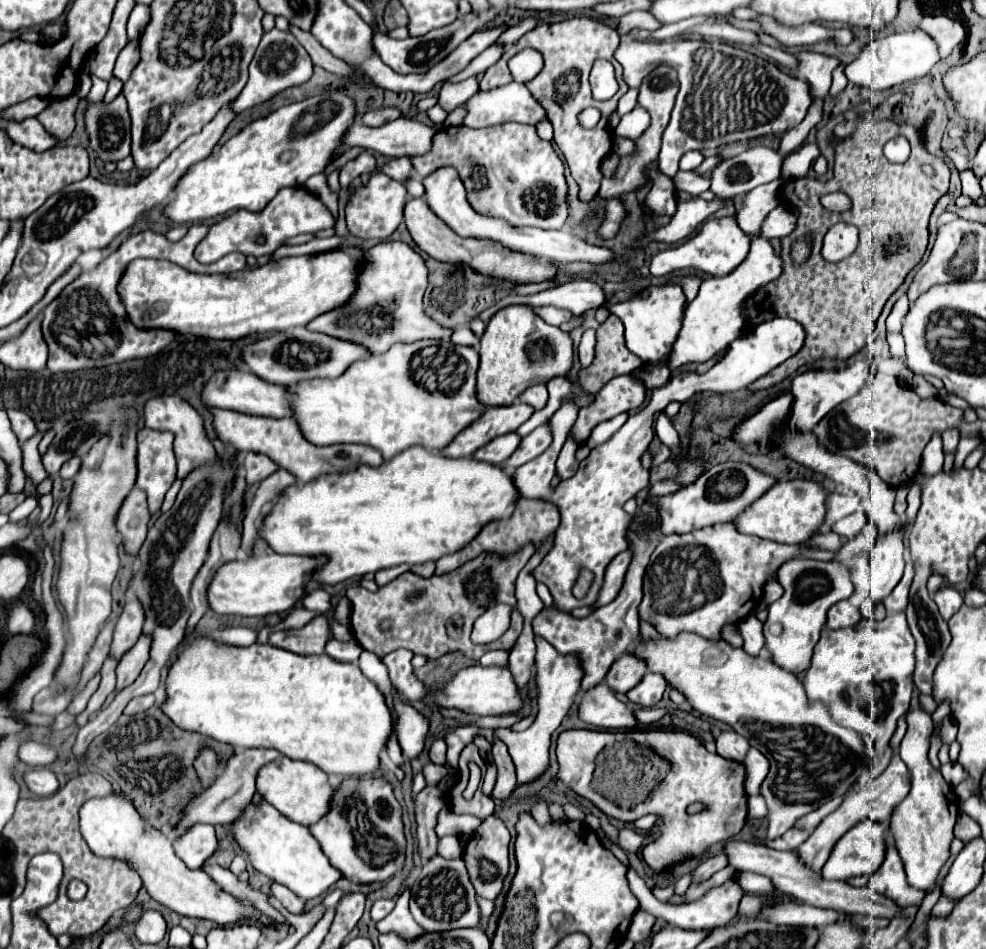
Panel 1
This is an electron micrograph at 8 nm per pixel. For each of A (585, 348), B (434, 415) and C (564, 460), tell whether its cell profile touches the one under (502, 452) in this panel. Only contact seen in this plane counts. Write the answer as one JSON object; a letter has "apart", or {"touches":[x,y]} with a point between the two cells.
{"A":"apart","B":"apart","C":"apart"}

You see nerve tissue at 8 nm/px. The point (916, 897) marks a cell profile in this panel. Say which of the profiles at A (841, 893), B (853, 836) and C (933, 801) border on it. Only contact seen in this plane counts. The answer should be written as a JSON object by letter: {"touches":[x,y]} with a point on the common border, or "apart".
{"A":{"touches":[884,895]},"B":{"touches":[884,856]},"C":{"touches":[903,866]}}

